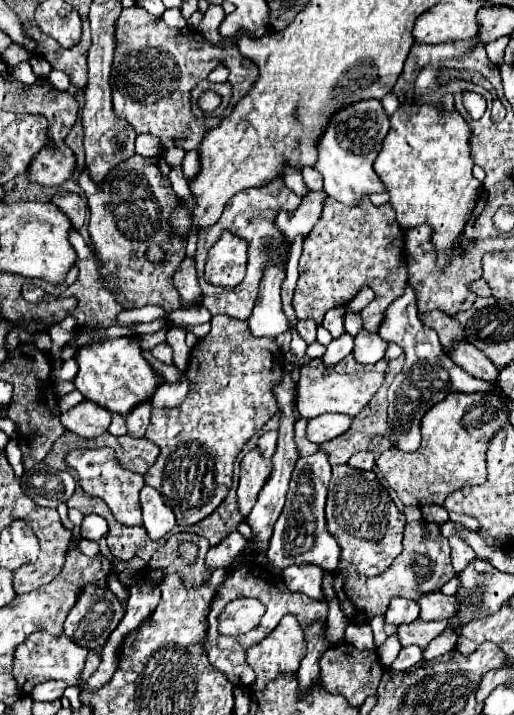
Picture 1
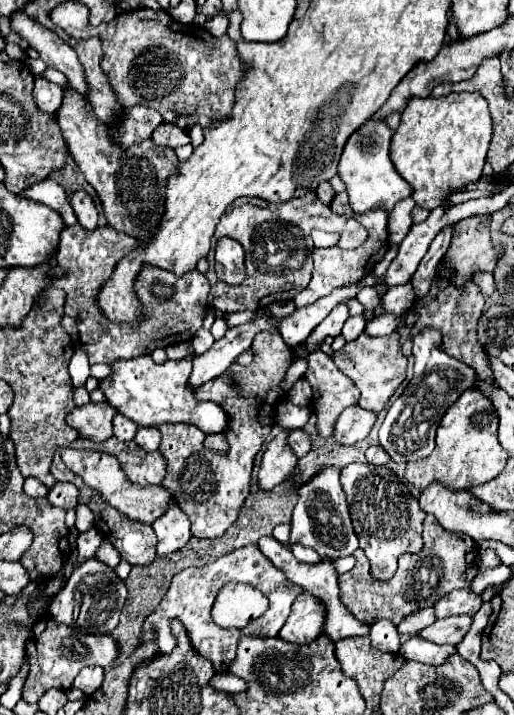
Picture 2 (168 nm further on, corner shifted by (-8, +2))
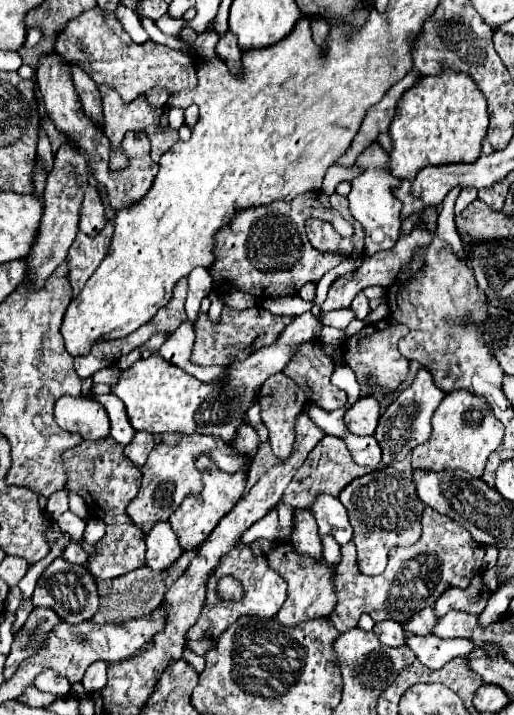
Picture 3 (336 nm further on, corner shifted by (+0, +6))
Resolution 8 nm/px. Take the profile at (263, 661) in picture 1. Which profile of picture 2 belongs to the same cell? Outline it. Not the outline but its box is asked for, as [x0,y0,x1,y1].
[280,591,324,643]

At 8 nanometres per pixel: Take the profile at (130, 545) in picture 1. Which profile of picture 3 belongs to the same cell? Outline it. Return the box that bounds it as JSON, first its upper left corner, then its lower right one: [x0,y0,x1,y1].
[62,435,144,579]

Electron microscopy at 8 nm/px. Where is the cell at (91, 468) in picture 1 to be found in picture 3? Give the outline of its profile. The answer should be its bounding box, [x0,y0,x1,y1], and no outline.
[128,435,246,533]

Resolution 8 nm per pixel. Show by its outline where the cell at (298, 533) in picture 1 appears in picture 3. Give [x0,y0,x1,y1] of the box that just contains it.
[308,493,352,545]

